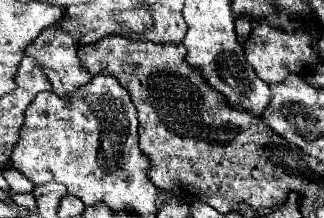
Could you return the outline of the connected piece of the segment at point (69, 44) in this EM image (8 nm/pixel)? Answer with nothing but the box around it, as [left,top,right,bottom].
[25,22,91,98]

